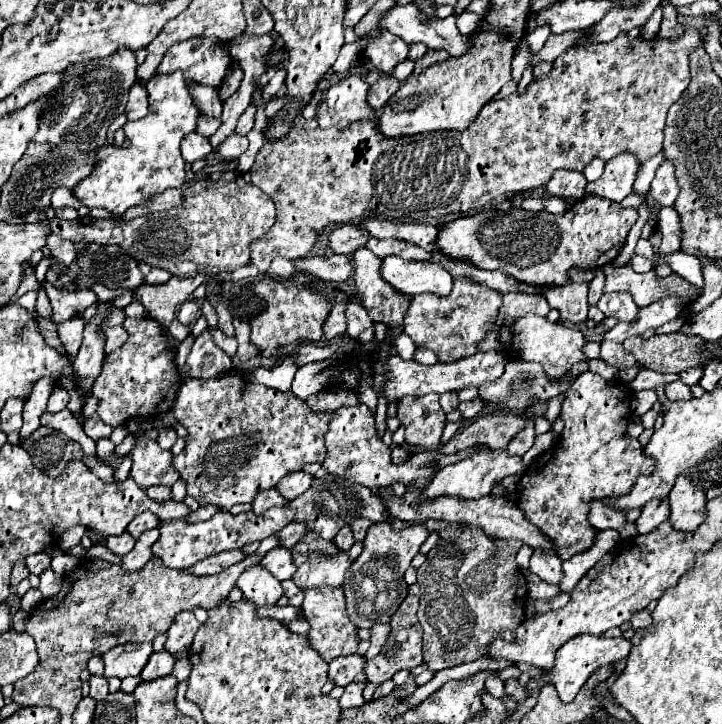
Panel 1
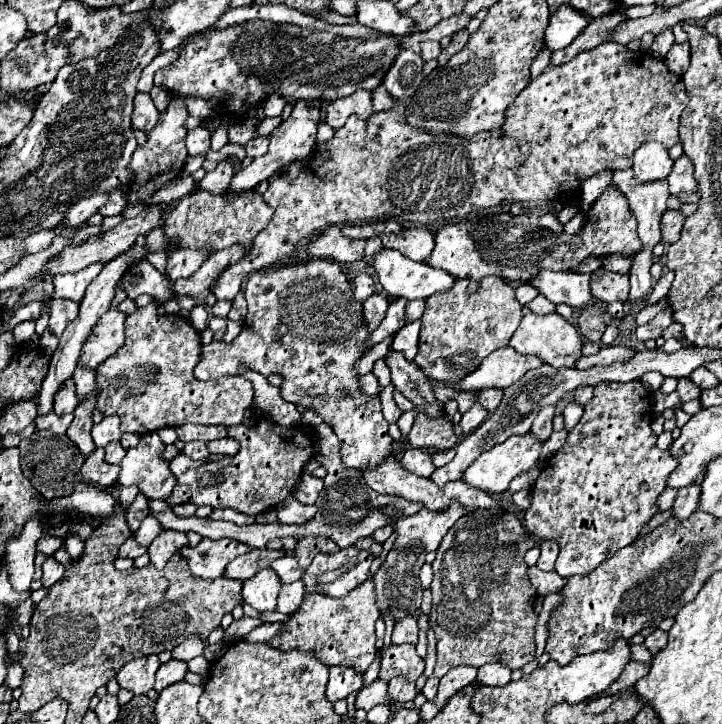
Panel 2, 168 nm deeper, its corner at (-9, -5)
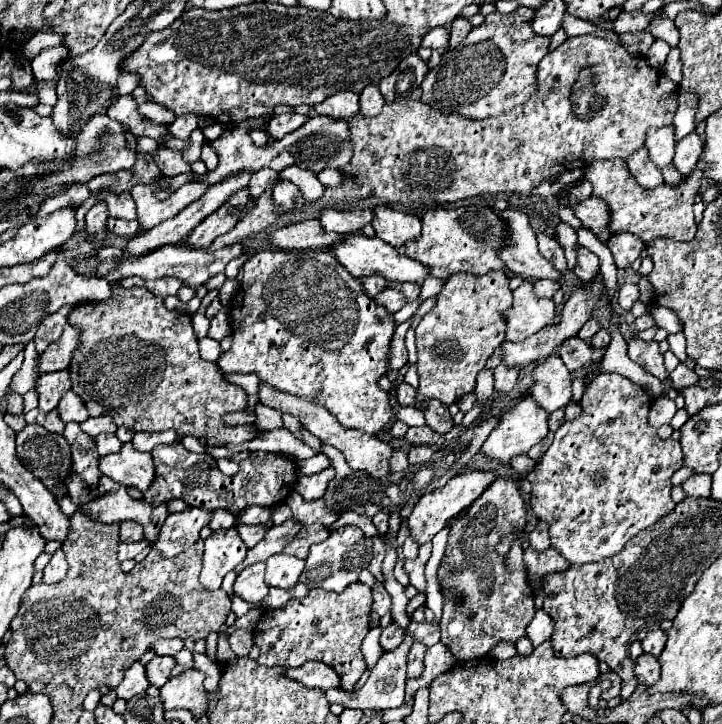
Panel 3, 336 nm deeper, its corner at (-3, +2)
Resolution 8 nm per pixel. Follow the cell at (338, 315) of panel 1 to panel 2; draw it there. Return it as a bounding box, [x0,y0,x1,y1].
[363,294,389,330]

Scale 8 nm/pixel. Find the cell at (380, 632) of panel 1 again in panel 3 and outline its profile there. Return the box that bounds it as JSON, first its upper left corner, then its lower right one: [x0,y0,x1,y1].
[405,621,439,647]

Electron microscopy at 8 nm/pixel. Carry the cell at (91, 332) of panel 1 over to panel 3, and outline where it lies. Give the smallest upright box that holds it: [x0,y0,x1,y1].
[63,423,99,489]

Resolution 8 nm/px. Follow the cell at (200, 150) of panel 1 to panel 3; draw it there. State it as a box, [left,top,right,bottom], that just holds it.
[171,115,197,139]

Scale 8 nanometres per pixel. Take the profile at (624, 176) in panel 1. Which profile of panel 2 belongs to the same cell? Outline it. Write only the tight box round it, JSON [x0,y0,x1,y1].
[633,142,673,182]

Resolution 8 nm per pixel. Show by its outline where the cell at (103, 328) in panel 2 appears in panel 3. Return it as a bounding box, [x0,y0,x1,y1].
[39,325,79,373]

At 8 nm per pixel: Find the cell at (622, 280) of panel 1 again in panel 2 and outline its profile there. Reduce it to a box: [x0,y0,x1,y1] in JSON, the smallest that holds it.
[591,268,629,302]

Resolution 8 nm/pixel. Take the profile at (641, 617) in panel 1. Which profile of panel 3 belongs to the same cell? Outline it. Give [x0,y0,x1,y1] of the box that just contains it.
[641,629,665,657]

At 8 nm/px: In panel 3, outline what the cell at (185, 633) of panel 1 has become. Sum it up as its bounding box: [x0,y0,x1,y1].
[153,639,183,657]

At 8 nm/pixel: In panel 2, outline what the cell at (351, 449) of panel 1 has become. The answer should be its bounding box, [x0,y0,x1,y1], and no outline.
[195,260,393,468]

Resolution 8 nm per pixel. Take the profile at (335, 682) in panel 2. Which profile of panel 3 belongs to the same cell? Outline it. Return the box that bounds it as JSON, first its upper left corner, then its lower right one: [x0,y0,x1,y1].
[287,661,339,691]

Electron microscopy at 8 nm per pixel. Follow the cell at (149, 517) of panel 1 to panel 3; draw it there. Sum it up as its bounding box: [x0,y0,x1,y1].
[121,521,143,543]

